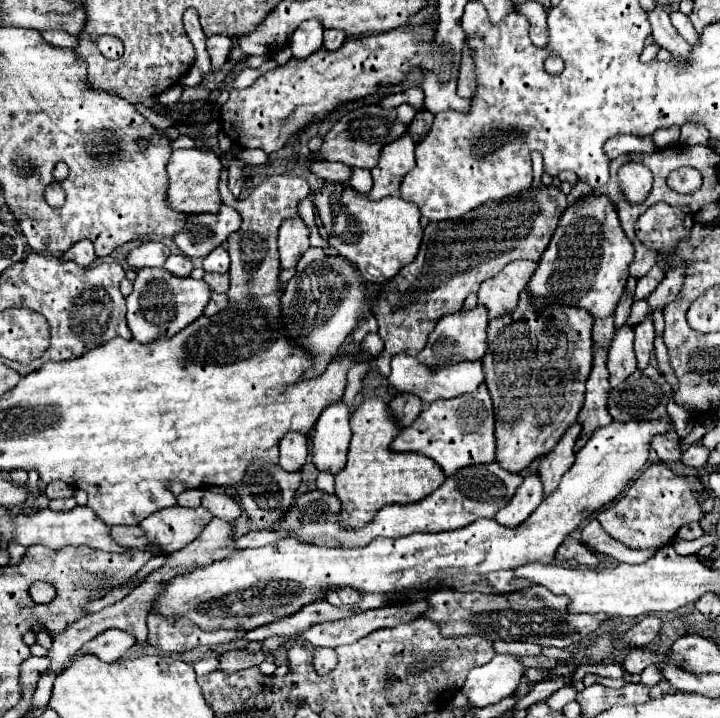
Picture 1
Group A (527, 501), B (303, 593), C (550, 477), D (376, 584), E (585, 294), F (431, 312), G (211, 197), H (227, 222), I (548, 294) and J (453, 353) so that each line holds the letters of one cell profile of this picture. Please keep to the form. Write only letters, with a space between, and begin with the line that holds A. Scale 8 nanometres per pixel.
A
B D
C
E I
F
G
H
J

